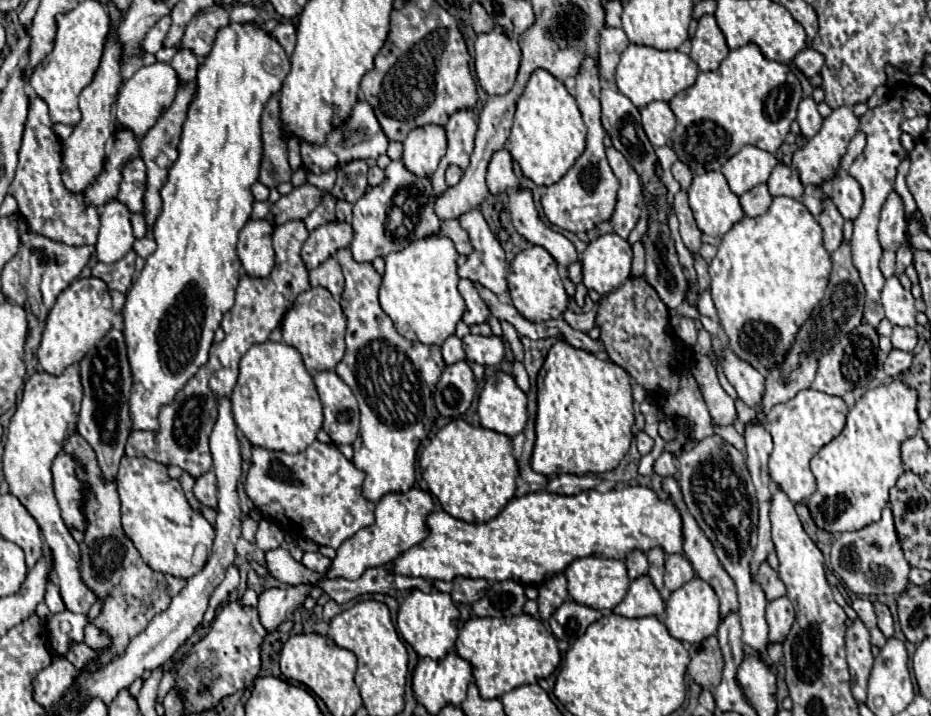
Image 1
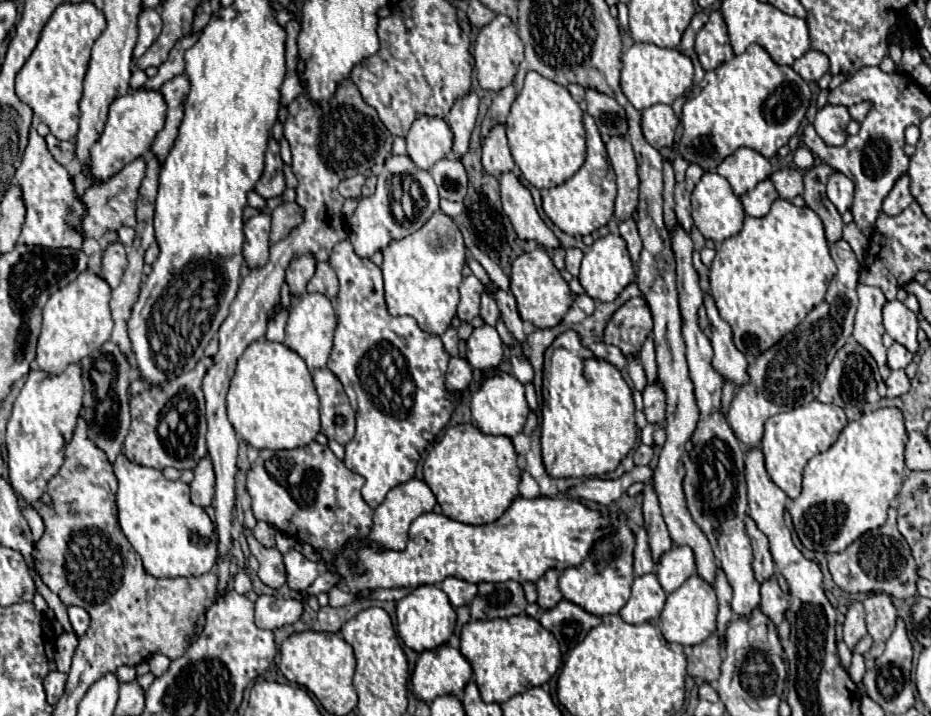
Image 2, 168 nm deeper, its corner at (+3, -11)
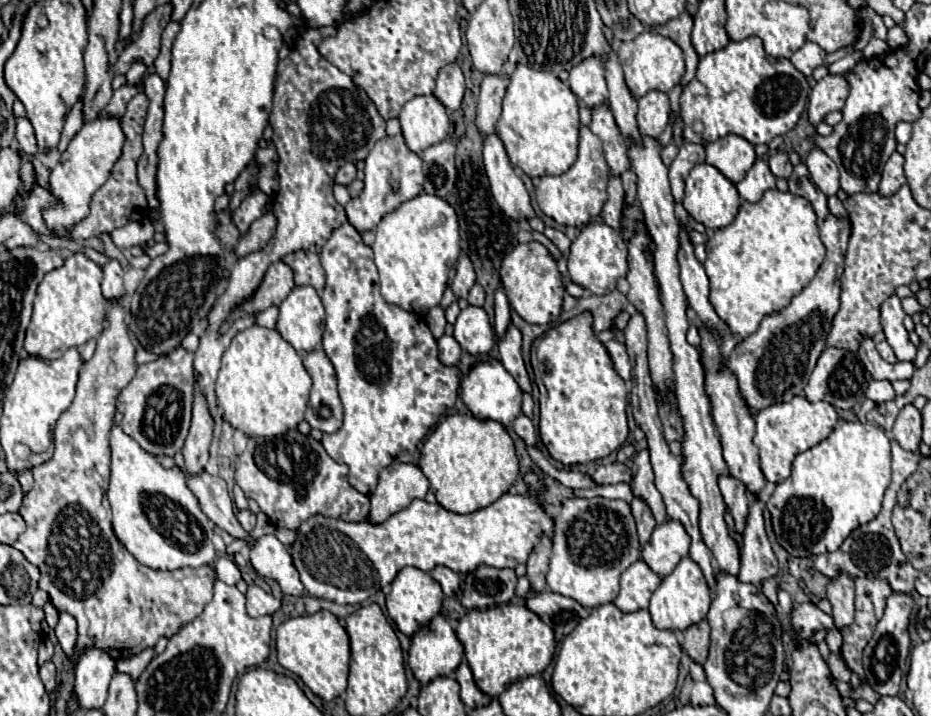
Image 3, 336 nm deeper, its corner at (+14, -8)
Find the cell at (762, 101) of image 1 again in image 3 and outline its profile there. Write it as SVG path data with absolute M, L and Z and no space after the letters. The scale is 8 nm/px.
M748 37L744 41L730 41L726 47L706 53L700 57L696 77L684 87L680 97L682 121L684 121L684 141L708 145L718 137L736 133L748 139L752 145L770 143L778 135L786 135L800 119L808 101L808 81L792 65L790 59L774 59L762 47L758 37Z

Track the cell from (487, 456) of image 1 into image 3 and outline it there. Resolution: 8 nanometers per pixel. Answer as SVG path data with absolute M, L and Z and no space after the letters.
M470 413L448 415L424 441L418 467L430 481L436 501L454 513L472 513L502 497L518 477L518 457L506 427Z

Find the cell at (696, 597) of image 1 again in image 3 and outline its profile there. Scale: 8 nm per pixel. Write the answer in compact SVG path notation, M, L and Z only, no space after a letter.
M684 557L676 565L676 569L662 579L660 587L654 591L654 595L650 599L650 615L658 629L684 631L686 627L704 619L708 609L710 609L710 589L706 585L706 579L704 579L700 567L690 557Z

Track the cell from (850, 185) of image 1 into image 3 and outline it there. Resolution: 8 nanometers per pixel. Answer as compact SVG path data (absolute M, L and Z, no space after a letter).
M812 147L804 163L806 163L808 171L810 171L812 181L826 195L836 195L836 191L840 189L840 181L838 181L838 169L836 169L834 161L822 149Z

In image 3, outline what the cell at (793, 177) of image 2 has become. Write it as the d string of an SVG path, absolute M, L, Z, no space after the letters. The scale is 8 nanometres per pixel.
M778 151L778 153L770 155L768 163L770 163L770 169L772 169L772 173L774 173L776 177L788 179L788 177L792 175L792 163L790 163L786 151Z

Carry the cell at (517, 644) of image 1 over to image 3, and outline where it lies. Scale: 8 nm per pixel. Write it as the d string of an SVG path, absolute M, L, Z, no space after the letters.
M516 603L472 609L460 619L456 633L464 645L466 661L474 673L476 685L490 697L498 697L514 681L542 673L552 661L556 649L554 631L526 605Z

